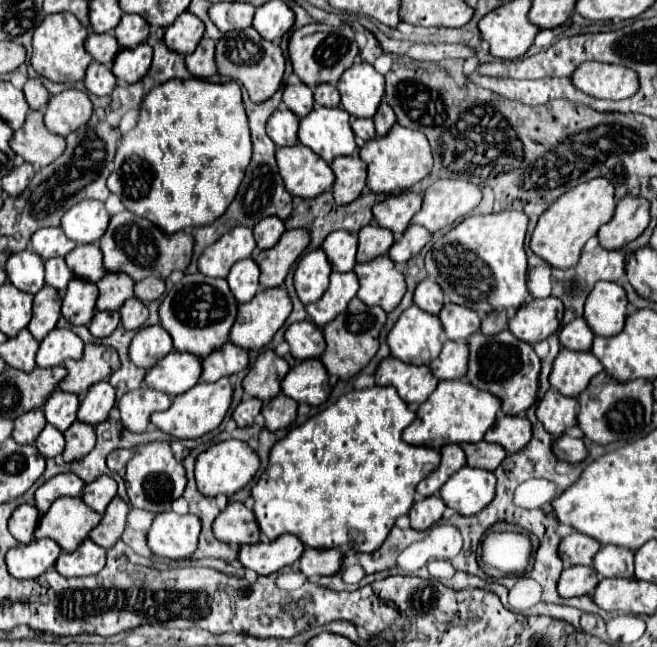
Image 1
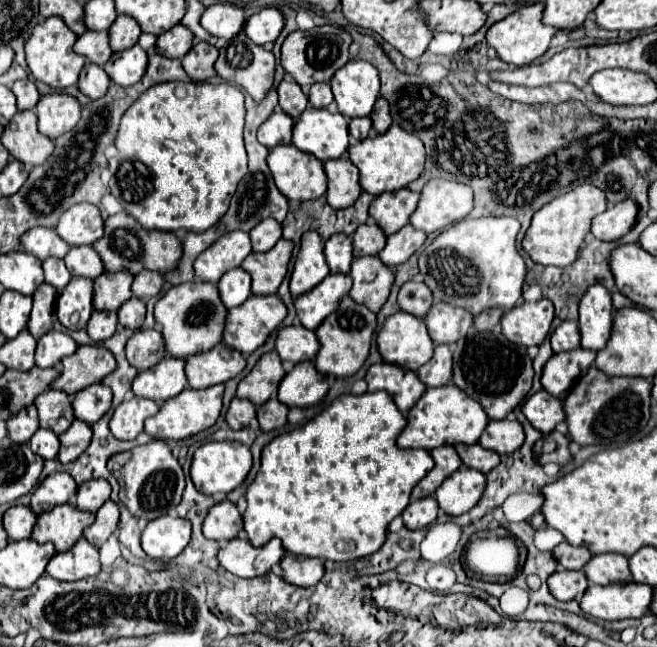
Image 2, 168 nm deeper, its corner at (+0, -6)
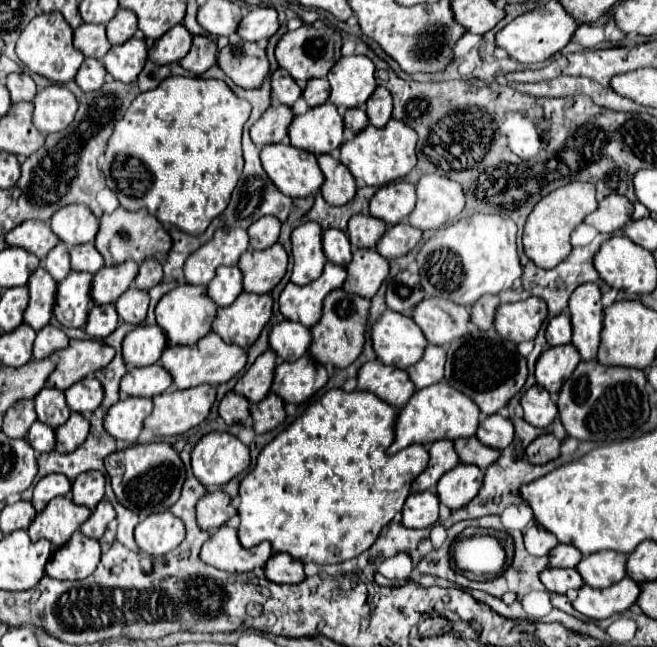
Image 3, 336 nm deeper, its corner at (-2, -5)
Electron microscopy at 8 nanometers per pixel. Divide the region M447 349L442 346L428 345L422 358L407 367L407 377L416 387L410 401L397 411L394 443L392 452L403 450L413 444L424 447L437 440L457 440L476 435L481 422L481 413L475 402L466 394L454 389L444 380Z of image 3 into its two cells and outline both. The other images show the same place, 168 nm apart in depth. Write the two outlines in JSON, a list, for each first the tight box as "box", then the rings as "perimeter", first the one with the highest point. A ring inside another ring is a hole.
[{"box":[407,345,447,389],"perimeter":[[[428,345],[422,358],[407,367],[407,377],[416,389],[433,386],[444,381],[447,349],[442,346]]]},{"box":[391,380,481,452],"perimeter":[[[445,380],[433,386],[416,389],[416,392],[411,393],[410,401],[403,405],[397,414],[394,443],[391,444],[392,452],[403,450],[413,444],[428,447],[437,440],[470,438],[476,435],[481,422],[481,413],[475,402],[451,387]]]}]

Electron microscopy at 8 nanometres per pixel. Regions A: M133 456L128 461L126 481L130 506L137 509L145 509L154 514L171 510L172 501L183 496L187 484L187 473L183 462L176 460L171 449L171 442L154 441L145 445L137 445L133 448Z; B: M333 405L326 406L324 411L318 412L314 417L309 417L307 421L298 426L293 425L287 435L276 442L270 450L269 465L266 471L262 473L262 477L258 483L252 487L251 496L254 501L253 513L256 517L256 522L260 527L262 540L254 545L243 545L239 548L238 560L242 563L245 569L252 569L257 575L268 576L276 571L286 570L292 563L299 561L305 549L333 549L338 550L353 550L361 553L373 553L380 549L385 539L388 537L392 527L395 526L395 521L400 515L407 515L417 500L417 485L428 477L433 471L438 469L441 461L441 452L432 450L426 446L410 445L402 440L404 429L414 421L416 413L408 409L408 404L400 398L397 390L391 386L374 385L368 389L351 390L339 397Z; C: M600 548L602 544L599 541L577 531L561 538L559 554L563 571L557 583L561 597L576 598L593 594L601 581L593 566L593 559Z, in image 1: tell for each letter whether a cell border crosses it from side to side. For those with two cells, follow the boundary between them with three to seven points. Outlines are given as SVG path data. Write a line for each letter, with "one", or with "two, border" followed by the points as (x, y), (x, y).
A: one
B: two, border (262, 539), (274, 540), (280, 535), (291, 533), (306, 548)
C: two, border (592, 566), (572, 565), (563, 568)

